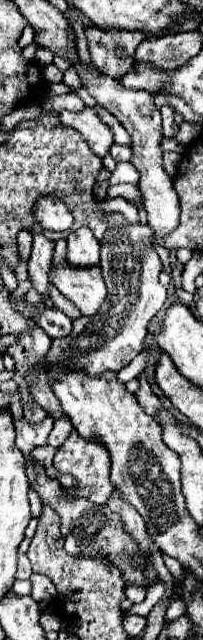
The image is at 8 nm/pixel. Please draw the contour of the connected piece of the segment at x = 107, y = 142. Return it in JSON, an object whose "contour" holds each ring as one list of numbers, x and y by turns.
{"contour":[[85,106,78,113,64,109,64,111,58,113,58,117,60,117,60,123,62,125,74,127,84,137,84,141,88,143,88,147,98,157,104,157,108,153,110,145,114,143,112,129,100,119,100,115,94,111,94,108]]}

